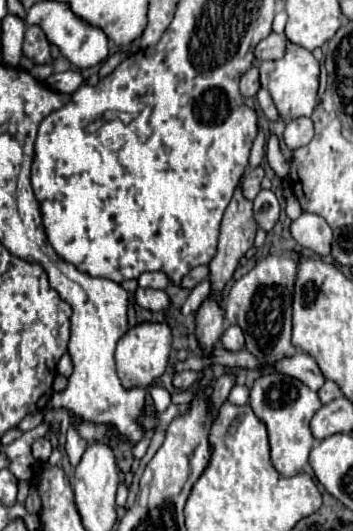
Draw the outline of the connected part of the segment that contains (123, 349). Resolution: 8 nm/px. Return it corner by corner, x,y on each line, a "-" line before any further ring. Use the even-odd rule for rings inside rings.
141,322
129,328
117,342
117,350
115,350
115,362
117,362
121,384
125,388
151,386
165,372
169,362
169,350
171,350
171,328
167,324

